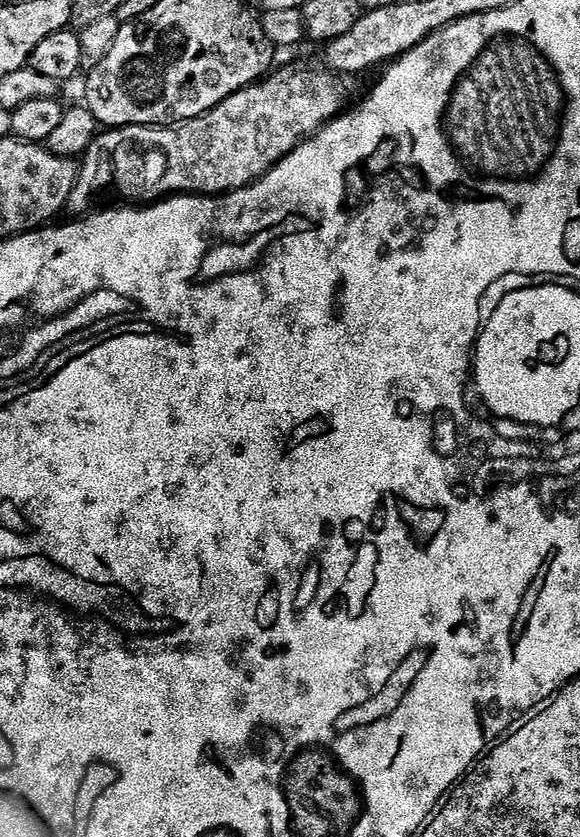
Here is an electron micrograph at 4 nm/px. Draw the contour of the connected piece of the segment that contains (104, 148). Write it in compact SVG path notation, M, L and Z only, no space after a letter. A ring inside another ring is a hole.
M316 68L273 71L267 78L238 90L233 96L211 108L205 116L186 120L175 126L127 124L124 128L101 131L79 161L76 185L68 199L67 211L84 214L101 202L115 201L112 200L115 196L121 196L124 199L121 201L132 206L147 206L173 194L218 196L235 192L238 188L247 188L282 158L286 158L286 154L294 151L302 141L345 111L344 84L340 81L343 79L331 70L323 71L319 72Z

